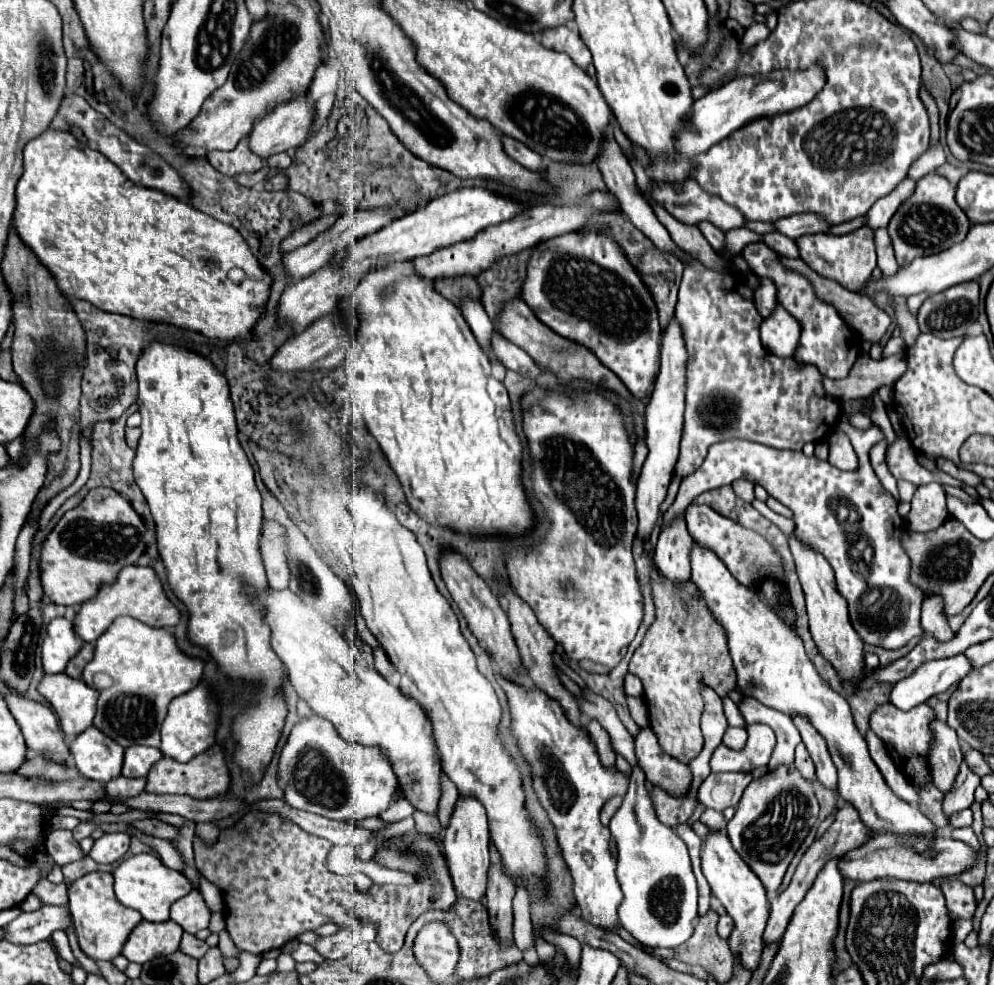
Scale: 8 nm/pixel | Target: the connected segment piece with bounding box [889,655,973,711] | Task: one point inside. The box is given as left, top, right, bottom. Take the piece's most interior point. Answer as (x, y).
(932, 678)

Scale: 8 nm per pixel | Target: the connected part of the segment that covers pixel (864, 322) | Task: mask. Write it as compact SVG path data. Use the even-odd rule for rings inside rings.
M783 257L781 263L783 263L783 267L791 269L791 271L797 271L799 275L805 275L805 279L809 279L809 283L813 285L815 295L817 295L819 299L823 299L825 303L833 305L833 307L839 311L839 315L845 319L845 323L847 323L861 339L867 339L869 343L881 343L881 341L889 335L889 329L891 329L892 324L891 317L889 317L885 311L877 309L869 297L863 297L863 295L859 295L859 293L855 295L853 291L841 287L837 281L831 281L831 279L825 279L825 277L817 275L817 273L815 273L811 267L807 267L801 259L785 259L785 257Z

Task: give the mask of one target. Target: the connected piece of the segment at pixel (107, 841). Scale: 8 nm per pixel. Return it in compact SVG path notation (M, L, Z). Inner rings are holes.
M105 833L101 839L93 843L89 857L97 863L115 863L121 859L129 849L129 835L127 833Z

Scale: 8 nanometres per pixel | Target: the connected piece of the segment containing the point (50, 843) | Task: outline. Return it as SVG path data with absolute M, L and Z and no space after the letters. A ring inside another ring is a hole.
M55 829L47 835L47 851L51 853L57 865L67 865L85 859L85 853L81 851L79 843L73 841L71 831L65 829Z

